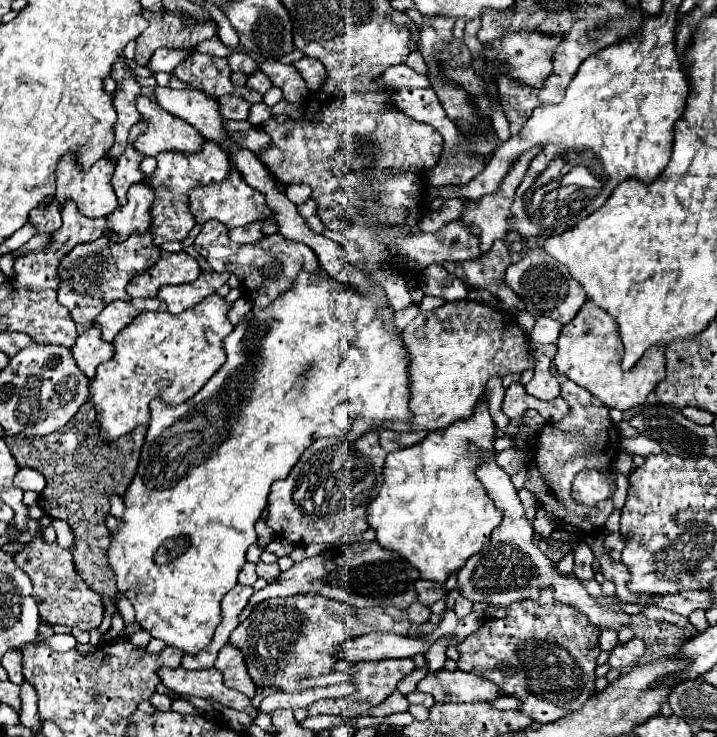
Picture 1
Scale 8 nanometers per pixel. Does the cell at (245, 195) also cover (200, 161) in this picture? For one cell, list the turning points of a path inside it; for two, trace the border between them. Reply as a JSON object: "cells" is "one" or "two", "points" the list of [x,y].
{"cells":"two","points":[[197,227],[195,218],[189,212],[189,190],[225,179],[226,175],[229,175],[231,164]]}

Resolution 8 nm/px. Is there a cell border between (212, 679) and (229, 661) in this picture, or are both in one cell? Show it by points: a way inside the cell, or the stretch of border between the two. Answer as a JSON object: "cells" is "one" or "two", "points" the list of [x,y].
{"cells":"two","points":[[214,667],[223,673],[225,686],[238,690],[240,693],[245,694],[246,697],[252,699]]}

